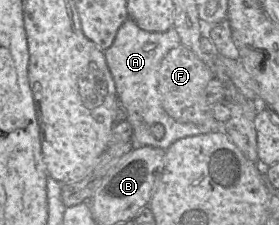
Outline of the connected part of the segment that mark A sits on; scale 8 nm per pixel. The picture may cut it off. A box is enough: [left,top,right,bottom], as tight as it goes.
[104,18,212,151]

